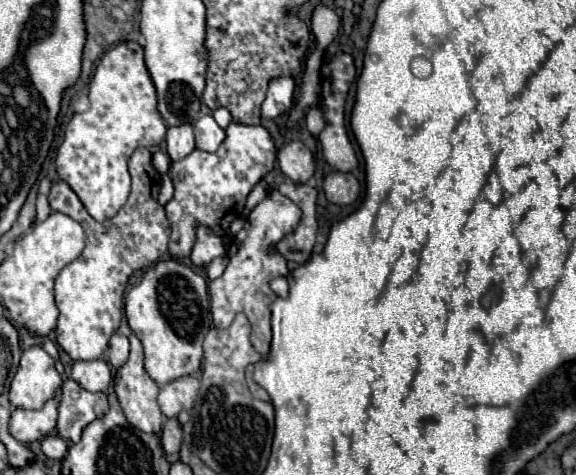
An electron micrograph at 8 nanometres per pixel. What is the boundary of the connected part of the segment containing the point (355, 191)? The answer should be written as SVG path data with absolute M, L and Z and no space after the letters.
M333 171L325 177L323 181L323 191L327 201L337 203L337 205L351 205L361 191L359 181L351 173L341 173Z

